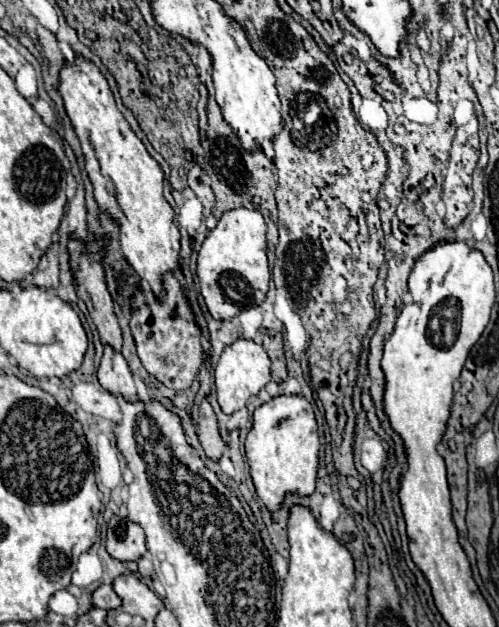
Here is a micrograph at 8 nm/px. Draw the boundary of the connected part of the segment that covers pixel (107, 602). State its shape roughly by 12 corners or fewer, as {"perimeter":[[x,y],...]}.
{"perimeter":[[100,584],[92,592],[92,604],[112,610],[120,598],[110,584]]}

